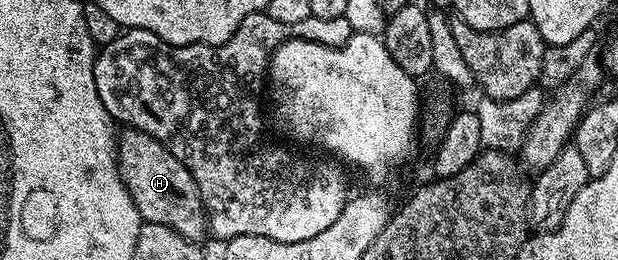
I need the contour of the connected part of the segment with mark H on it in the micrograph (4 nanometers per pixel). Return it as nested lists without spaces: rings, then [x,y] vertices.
[[[124,129],[117,138],[117,157],[121,180],[133,196],[133,204],[137,204],[137,212],[144,222],[165,224],[165,228],[173,228],[183,238],[198,243],[199,237],[208,233],[207,213],[203,210],[201,192],[185,164],[165,148],[151,134],[143,134],[140,130]]]

